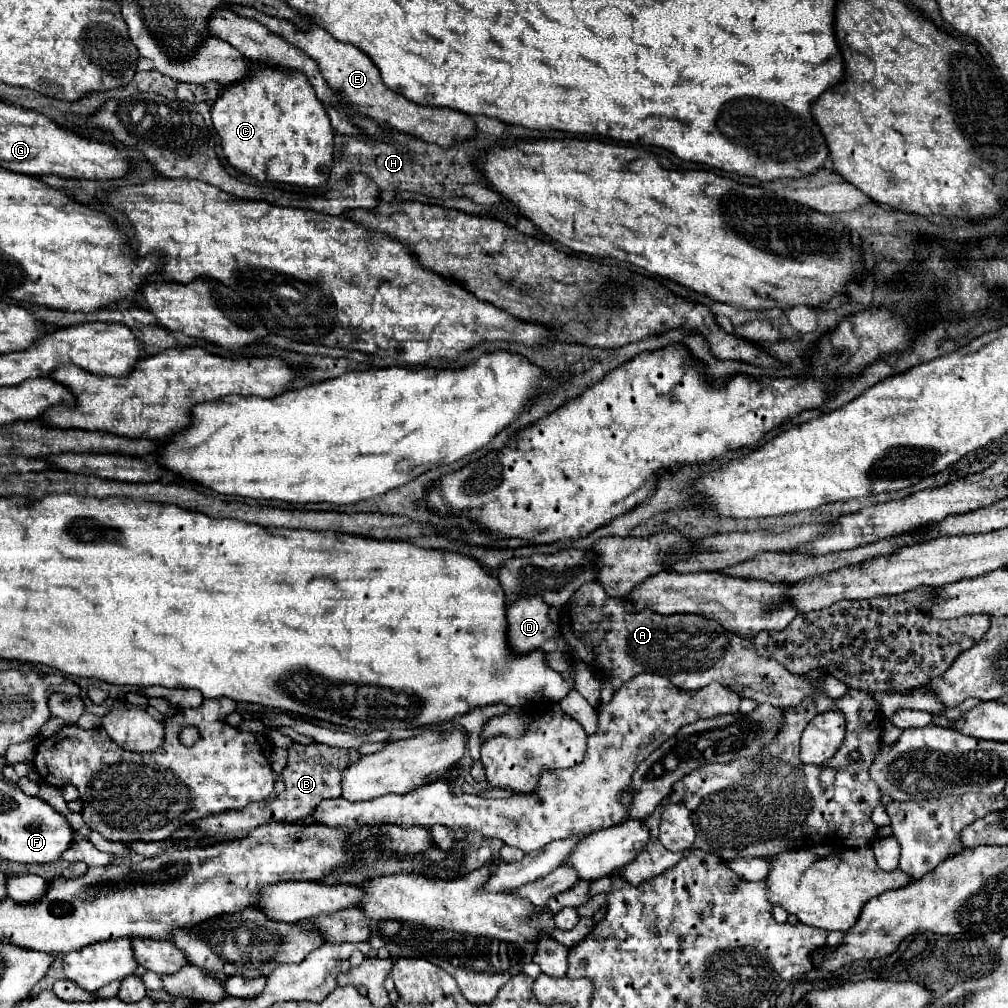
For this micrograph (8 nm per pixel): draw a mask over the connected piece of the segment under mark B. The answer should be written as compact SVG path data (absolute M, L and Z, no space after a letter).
M293 741L293 745L287 749L287 765L283 769L285 789L281 791L281 795L277 795L271 801L259 801L253 805L247 805L245 809L205 817L195 823L199 827L197 837L219 839L229 833L257 829L269 821L305 821L307 817L313 815L313 809L317 809L317 805L323 799L341 797L341 775L343 775L345 767L349 767L353 761L357 761L357 757L361 757L361 753L357 749L339 749L339 747L329 747L323 743L303 745L303 743Z

